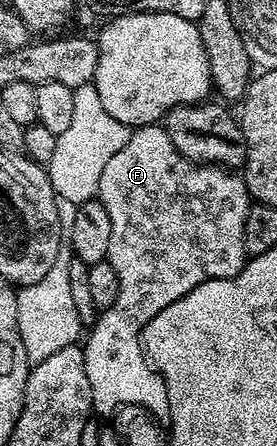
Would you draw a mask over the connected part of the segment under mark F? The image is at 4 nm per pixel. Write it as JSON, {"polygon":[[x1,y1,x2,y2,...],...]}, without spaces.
{"polygon":[[146,124,143,128,133,129,128,142,124,142,124,146,120,146,120,150,116,150,116,154,112,154,108,166,104,166,104,174,100,174,98,183,97,199,101,200,104,210,108,210,108,218,114,220,114,242,108,246,108,259,112,270,116,270,116,278,120,282,120,294,116,294,116,302,112,302,112,306,101,309,97,313,96,319,89,329,90,337,88,337,88,332,85,337,86,344,84,340,82,348,84,370,88,374,88,386,92,386,92,408,95,413,109,411,114,407,115,401,136,400,141,401,142,404,149,404,155,412,163,414,166,413,166,399,163,390,161,390,161,384,158,384,158,381,153,381,149,377,149,373,146,373,146,369,152,364,141,341,142,332,148,326,148,322,152,322,152,318,156,318,156,314,160,314,160,310,164,310,164,306,172,306,172,302,176,302,176,298,184,298,184,294,196,290,196,286,209,280,232,278,244,267,248,259,244,246,244,218,252,203,250,191,246,188,245,179,233,171,220,168,217,164,196,164,192,160,185,160,176,150,176,146,172,146,172,138,168,138,165,127,158,124]]}

